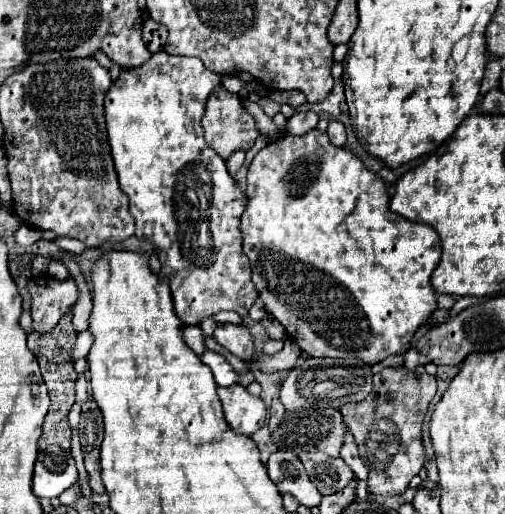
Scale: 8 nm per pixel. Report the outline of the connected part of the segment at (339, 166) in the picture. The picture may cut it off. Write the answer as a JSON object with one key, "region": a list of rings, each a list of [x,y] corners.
{"region":[[[311,129],[305,135],[285,135],[269,145],[263,147],[255,155],[255,159],[249,165],[247,171],[247,207],[241,217],[241,235],[243,235],[243,253],[249,257],[251,271],[253,271],[253,283],[259,291],[259,297],[265,303],[267,313],[277,319],[289,339],[293,339],[301,351],[305,351],[311,357],[343,357],[343,359],[361,359],[369,365],[383,361],[389,355],[395,353],[405,353],[409,349],[409,341],[413,333],[417,331],[419,325],[427,323],[429,315],[437,309],[435,307],[435,291],[429,285],[431,273],[437,267],[441,259],[441,245],[437,231],[431,225],[425,223],[415,223],[399,213],[393,213],[389,209],[389,191],[387,185],[373,173],[369,171],[363,161],[353,155],[347,147],[335,147],[331,145],[327,133],[319,129]]]}

